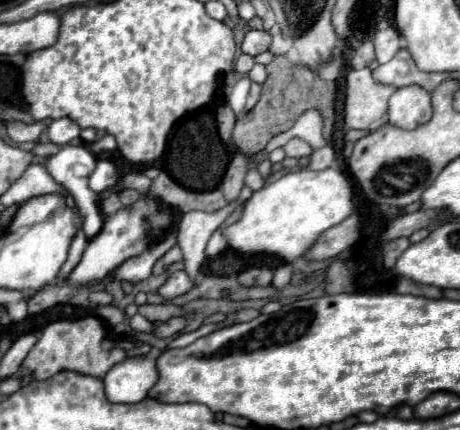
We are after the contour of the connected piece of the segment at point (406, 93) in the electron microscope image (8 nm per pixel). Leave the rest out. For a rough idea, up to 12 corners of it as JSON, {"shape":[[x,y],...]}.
{"shape":[[419,86],[389,98],[389,122],[403,130],[427,124],[431,96]]}

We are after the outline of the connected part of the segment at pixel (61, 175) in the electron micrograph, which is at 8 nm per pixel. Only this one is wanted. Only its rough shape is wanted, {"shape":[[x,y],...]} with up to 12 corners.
{"shape":[[61,146],[43,166],[69,190],[89,240],[101,232],[99,194],[87,180],[95,156],[85,146]]}

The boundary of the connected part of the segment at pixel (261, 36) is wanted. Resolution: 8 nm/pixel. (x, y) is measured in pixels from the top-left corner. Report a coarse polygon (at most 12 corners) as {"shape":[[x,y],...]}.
{"shape":[[249,30],[241,52],[257,56],[269,48],[265,30]]}

